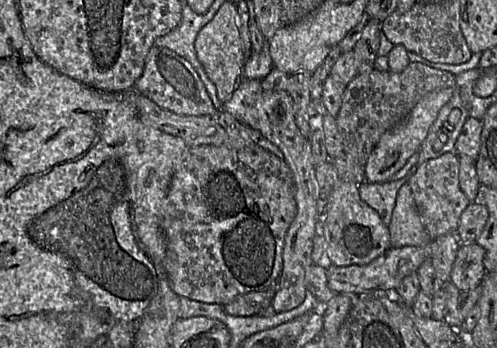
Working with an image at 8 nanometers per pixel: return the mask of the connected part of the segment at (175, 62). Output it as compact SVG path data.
M151 48L143 74L133 89L157 106L178 115L204 116L214 114L218 110L191 63L168 48Z

